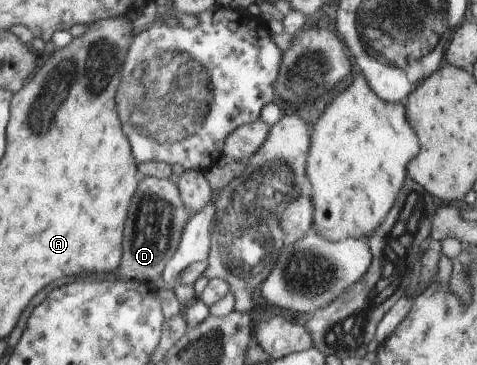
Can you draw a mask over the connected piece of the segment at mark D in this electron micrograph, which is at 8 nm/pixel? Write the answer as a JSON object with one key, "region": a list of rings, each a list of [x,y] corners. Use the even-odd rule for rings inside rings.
{"region":[[[145,178],[137,192],[133,194],[133,202],[129,206],[125,234],[123,234],[123,260],[113,272],[119,274],[119,279],[135,280],[153,284],[161,276],[169,259],[179,246],[182,232],[187,221],[191,218],[190,210],[181,200],[175,178]],[[143,224],[143,230],[141,230]]]}

